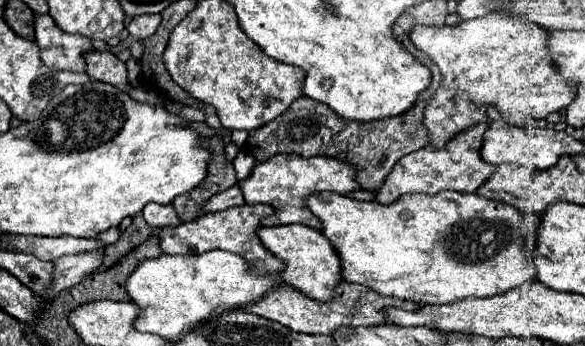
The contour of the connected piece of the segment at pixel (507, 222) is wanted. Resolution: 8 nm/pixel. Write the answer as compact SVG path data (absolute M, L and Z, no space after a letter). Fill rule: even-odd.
M440 191L436 195L406 195L392 205L356 201L340 193L314 193L306 203L322 221L322 233L340 255L342 277L350 283L366 285L380 295L392 295L422 305L448 305L466 297L500 295L536 279L530 249L534 245L538 219L526 221L524 211L500 201L488 201L476 193Z

